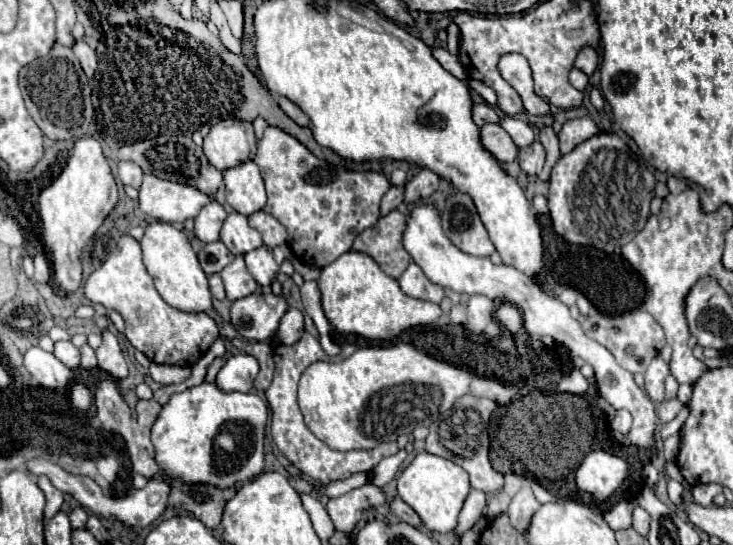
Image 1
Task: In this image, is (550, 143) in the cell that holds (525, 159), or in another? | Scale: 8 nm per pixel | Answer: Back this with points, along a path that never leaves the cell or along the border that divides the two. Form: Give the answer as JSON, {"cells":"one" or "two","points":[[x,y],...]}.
{"cells":"two","points":[[536,178],[537,175],[540,174],[540,172],[543,170],[547,156],[546,148],[543,147],[543,144],[542,142],[540,142],[540,139]]}

